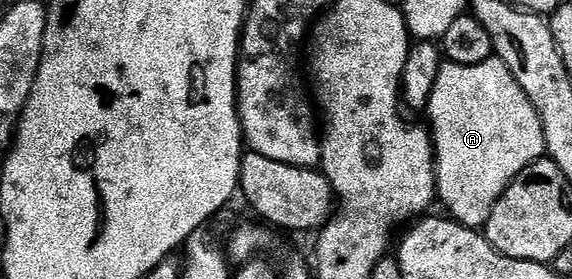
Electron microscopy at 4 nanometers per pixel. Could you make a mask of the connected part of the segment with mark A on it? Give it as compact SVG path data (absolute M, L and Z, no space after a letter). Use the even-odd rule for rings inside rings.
M494 58L475 66L442 63L439 78L435 78L435 90L427 109L428 116L440 203L445 203L449 211L446 213L465 228L484 229L487 218L491 218L491 210L495 210L495 202L499 202L507 186L511 186L511 182L524 168L546 155L545 135L539 114L527 94L523 94L511 70L502 60Z

